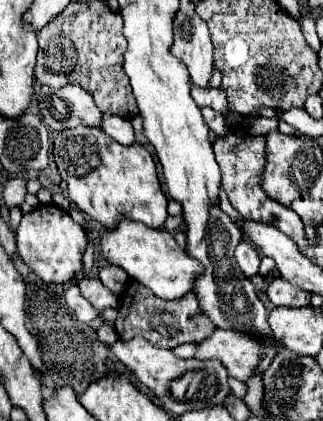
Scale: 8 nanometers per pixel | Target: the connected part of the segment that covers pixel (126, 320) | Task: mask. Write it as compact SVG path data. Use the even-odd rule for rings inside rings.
M130 281L124 293L120 295L120 309L118 309L118 319L114 325L116 325L120 341L144 337L156 347L174 349L182 343L200 343L214 333L216 325L212 325L212 321L208 321L206 317L200 317L198 311L200 307L194 293L188 293L178 301L164 301L164 299L158 299L144 285Z

